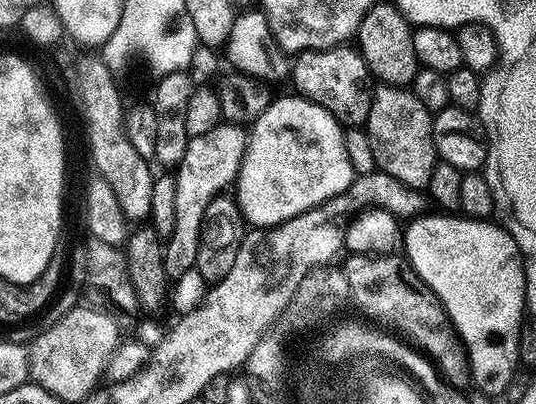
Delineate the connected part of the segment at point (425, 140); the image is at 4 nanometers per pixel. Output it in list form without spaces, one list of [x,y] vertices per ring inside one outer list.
[[[376,84],[371,94],[371,106],[365,128],[369,147],[373,147],[376,170],[385,175],[393,175],[393,179],[401,179],[401,183],[409,187],[426,190],[429,175],[433,175],[437,154],[433,143],[433,114],[423,106],[421,99],[417,99],[407,87]]]

